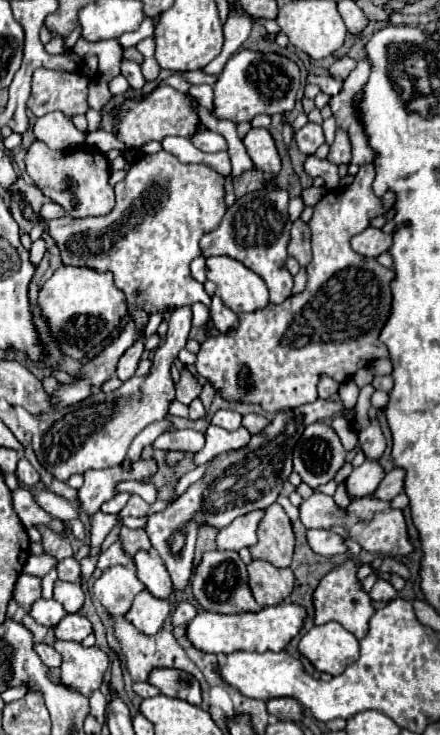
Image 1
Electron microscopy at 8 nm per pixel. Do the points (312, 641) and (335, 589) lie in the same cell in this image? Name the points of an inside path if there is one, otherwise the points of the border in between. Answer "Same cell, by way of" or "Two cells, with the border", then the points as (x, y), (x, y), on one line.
Two cells, with the border (314, 625), (332, 621), (338, 622), (360, 641)

